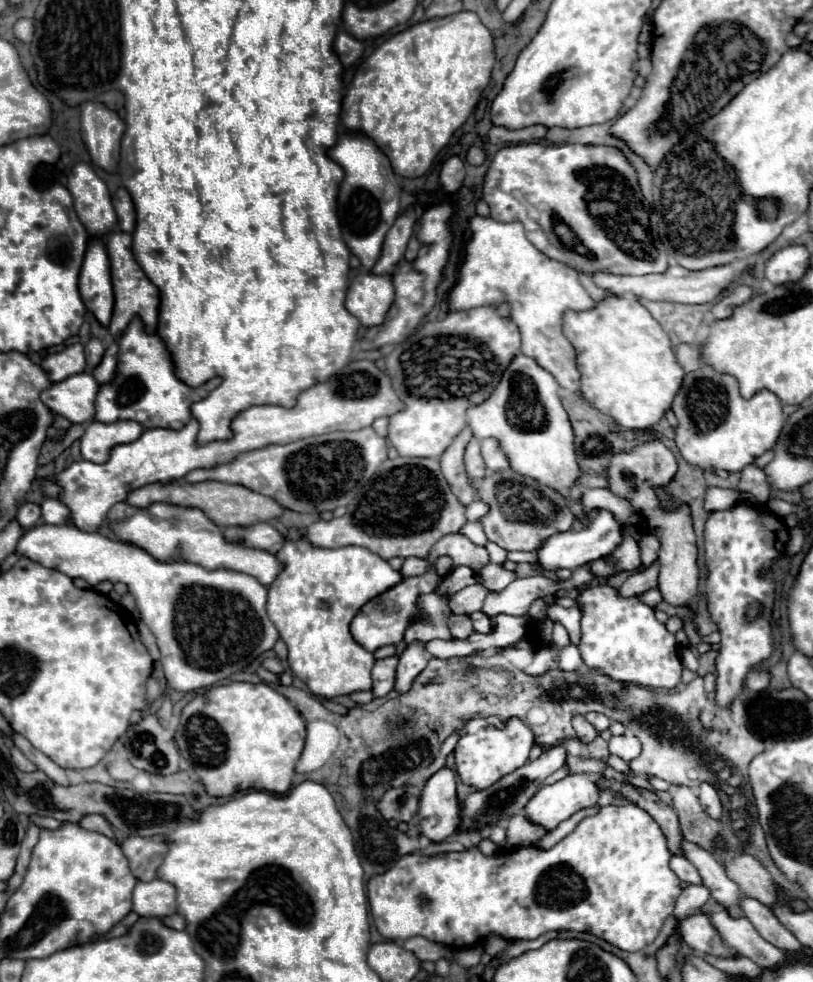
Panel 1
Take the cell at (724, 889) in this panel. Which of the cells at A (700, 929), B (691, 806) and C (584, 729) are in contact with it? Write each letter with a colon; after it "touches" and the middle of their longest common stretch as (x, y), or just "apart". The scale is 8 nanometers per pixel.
A: apart
B: touches (697, 844)
C: apart

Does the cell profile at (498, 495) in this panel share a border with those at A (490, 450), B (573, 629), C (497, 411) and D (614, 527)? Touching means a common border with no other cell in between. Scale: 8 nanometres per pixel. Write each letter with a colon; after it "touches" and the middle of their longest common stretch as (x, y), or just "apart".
A: touches (498, 470)
B: apart
C: touches (540, 482)
D: touches (552, 535)

